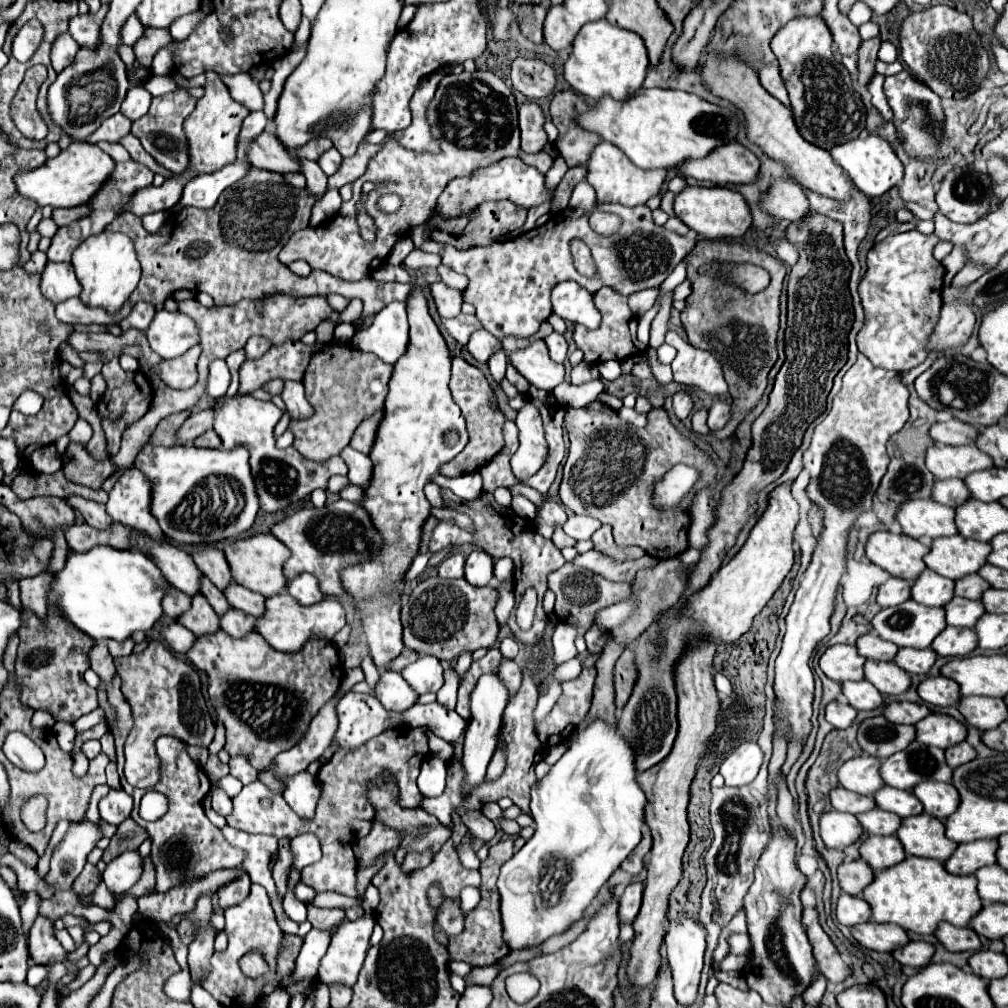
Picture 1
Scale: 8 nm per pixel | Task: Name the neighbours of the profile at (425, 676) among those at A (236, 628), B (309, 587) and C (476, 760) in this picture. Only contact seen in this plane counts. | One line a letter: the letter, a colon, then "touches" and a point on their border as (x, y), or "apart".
A: apart
B: apart
C: apart

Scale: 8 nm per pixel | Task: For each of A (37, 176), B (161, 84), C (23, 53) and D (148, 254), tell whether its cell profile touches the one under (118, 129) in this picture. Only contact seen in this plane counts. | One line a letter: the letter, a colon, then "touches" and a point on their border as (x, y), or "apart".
A: touches (91, 143)
B: apart
C: apart
D: apart

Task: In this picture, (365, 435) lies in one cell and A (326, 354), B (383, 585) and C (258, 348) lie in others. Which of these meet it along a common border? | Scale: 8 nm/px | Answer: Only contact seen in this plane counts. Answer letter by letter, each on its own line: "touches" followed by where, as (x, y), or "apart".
A: touches (361, 423)
B: touches (375, 432)
C: apart

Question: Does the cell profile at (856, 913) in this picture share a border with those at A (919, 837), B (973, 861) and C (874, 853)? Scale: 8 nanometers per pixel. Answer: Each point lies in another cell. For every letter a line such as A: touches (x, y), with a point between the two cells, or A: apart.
A: apart
B: apart
C: apart

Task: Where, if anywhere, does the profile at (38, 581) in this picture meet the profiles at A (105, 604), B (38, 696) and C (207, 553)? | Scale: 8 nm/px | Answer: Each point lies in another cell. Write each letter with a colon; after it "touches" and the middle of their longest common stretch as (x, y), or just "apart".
A: touches (46, 593)
B: touches (35, 614)
C: apart

